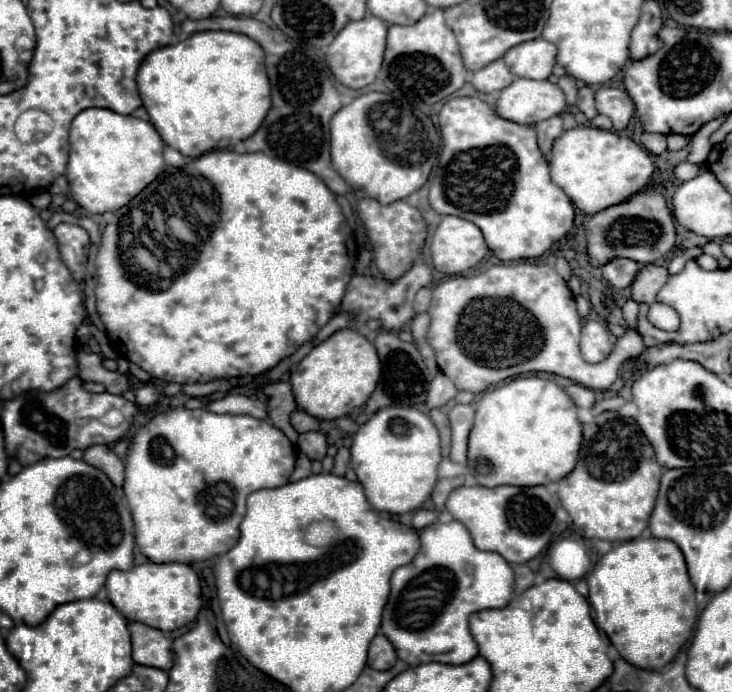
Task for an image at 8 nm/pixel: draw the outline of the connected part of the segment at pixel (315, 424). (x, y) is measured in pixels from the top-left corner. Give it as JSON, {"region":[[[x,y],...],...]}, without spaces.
{"region":[[[302,410],[292,412],[290,422],[292,422],[292,426],[296,428],[296,432],[300,432],[300,434],[302,434],[302,432],[310,432],[310,430],[320,430],[320,420],[314,418],[314,416],[308,416],[308,414],[302,412]]]}

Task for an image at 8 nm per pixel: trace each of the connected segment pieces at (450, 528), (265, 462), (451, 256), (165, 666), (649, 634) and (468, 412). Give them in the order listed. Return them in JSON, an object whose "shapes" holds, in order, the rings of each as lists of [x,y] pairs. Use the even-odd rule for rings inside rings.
{"shapes":[[[[458,520],[434,522],[422,530],[416,558],[392,572],[390,586],[390,598],[382,614],[382,632],[396,648],[398,658],[412,666],[422,664],[426,658],[442,660],[444,664],[464,664],[478,656],[469,630],[470,614],[484,608],[504,608],[512,598],[514,572],[500,554],[478,550],[470,532]]],[[[172,408],[154,416],[134,438],[124,466],[124,494],[135,526],[135,543],[152,562],[196,562],[228,552],[238,540],[246,498],[254,490],[284,486],[294,470],[296,450],[282,430],[268,420],[236,414],[216,414],[206,408]]],[[[444,216],[432,236],[432,262],[442,274],[460,274],[474,268],[488,246],[480,228],[458,216]]],[[[130,622],[128,630],[132,634],[132,660],[136,664],[160,668],[166,672],[172,668],[172,642],[160,630],[140,622]]],[[[638,538],[616,544],[598,560],[594,570],[586,576],[586,582],[590,588],[588,600],[596,612],[598,628],[606,632],[620,656],[630,664],[644,670],[662,670],[690,640],[698,616],[698,606],[694,600],[692,582],[686,572],[684,554],[680,552],[680,548],[676,548],[676,544],[672,544],[672,540]]],[[[456,404],[448,412],[450,426],[452,426],[452,450],[450,460],[464,464],[466,462],[466,446],[468,446],[468,434],[474,422],[474,406],[472,404]]]]}

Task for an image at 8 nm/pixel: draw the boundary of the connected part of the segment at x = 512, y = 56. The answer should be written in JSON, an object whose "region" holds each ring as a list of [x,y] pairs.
{"region":[[[544,38],[528,40],[510,48],[502,60],[518,78],[546,80],[556,64],[556,46]]]}

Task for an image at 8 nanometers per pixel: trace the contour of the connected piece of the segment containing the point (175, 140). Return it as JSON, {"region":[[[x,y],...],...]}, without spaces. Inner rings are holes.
{"region":[[[196,32],[190,38],[150,52],[138,70],[138,90],[150,122],[162,140],[184,156],[202,156],[204,152],[232,148],[236,142],[252,136],[270,110],[270,84],[264,68],[264,52],[252,38],[236,32]]]}

